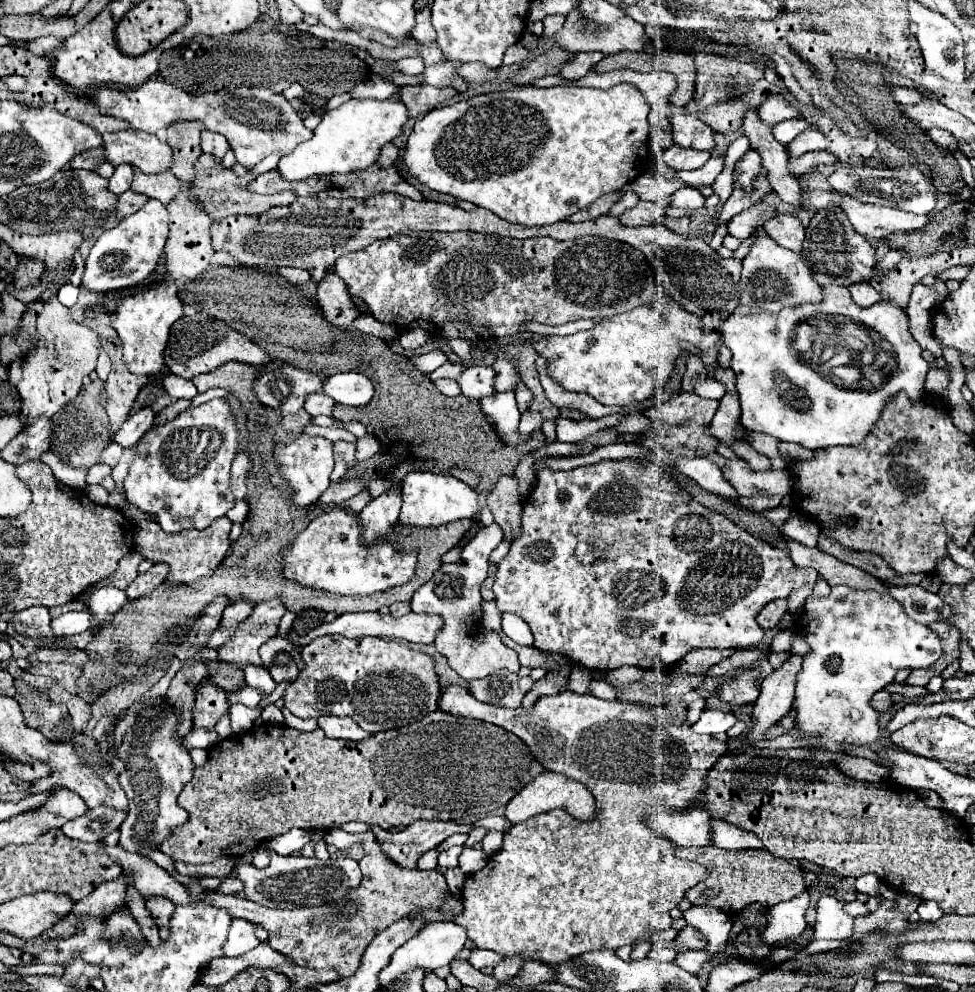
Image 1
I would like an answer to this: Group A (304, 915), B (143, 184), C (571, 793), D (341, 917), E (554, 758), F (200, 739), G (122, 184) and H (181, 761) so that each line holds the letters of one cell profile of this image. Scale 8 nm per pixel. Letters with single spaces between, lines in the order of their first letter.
A D
B
C
E
F
G
H

